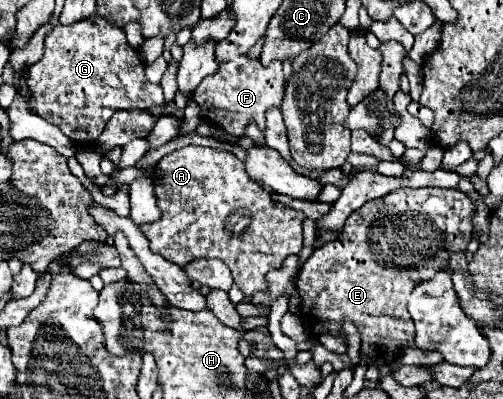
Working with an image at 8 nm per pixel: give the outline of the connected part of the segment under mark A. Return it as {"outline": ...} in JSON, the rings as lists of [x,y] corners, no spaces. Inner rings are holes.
{"outline":[[[196,145],[176,149],[174,153],[160,159],[152,171],[152,181],[158,207],[162,209],[160,221],[142,225],[144,235],[150,239],[152,251],[164,255],[166,259],[172,259],[172,263],[178,263],[180,267],[200,257],[218,257],[230,267],[234,283],[246,293],[246,297],[256,291],[264,291],[266,273],[280,267],[286,255],[296,255],[302,249],[302,221],[306,215],[274,201],[270,193],[262,189],[262,185],[244,175],[242,161],[230,151]]]}

